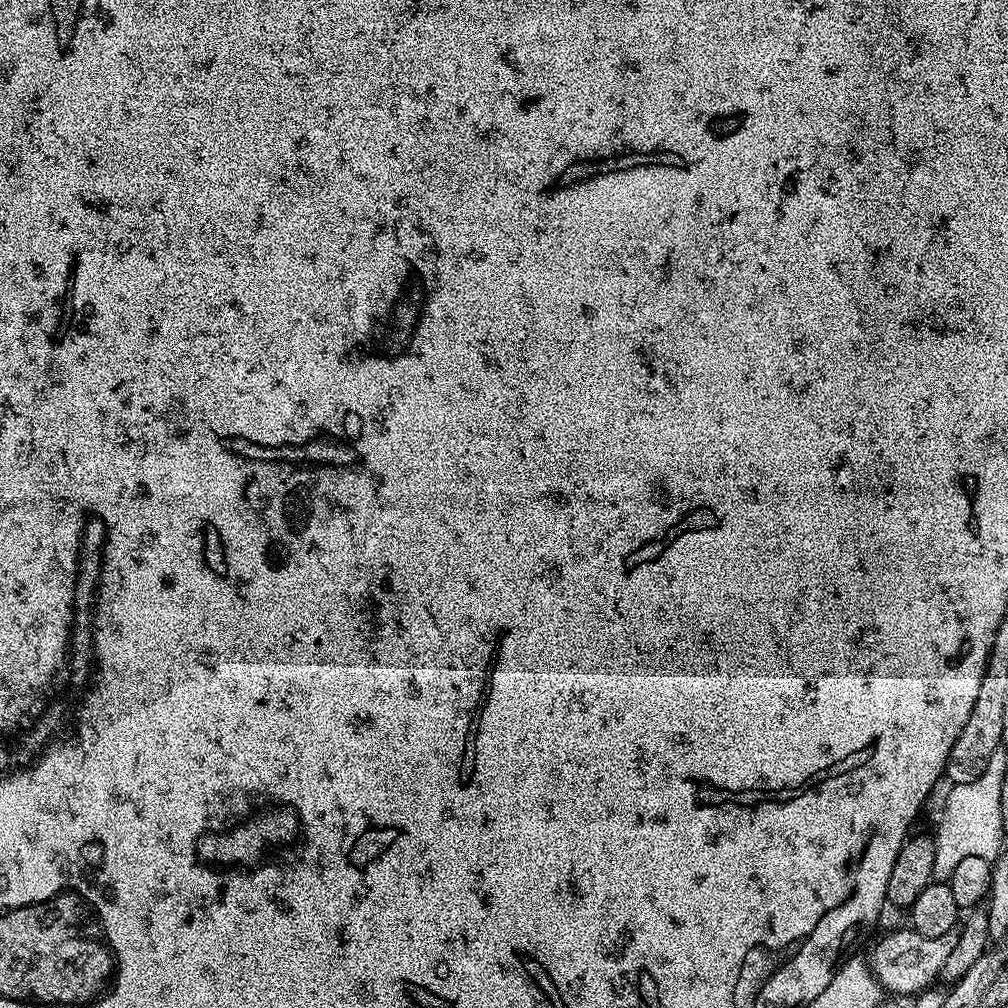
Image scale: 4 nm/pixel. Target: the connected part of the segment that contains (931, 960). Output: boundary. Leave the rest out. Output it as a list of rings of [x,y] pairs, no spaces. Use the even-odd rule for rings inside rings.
[[[904,926],[901,932],[888,932],[872,948],[870,967],[881,989],[896,998],[915,997],[917,994],[931,989],[932,984],[943,973],[946,958],[958,943],[959,927],[946,930],[946,934],[938,934],[938,938],[926,938],[922,934]]]

